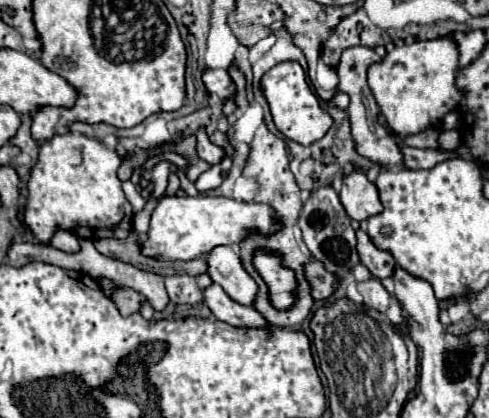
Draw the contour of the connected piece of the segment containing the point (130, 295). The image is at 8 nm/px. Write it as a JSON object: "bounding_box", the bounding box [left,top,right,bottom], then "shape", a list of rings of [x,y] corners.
{"bounding_box":[113,289,141,317],"shape":[[[119,289],[113,295],[113,301],[119,305],[119,311],[123,317],[129,317],[133,313],[139,313],[141,309],[141,293],[137,293],[135,289]]]}

